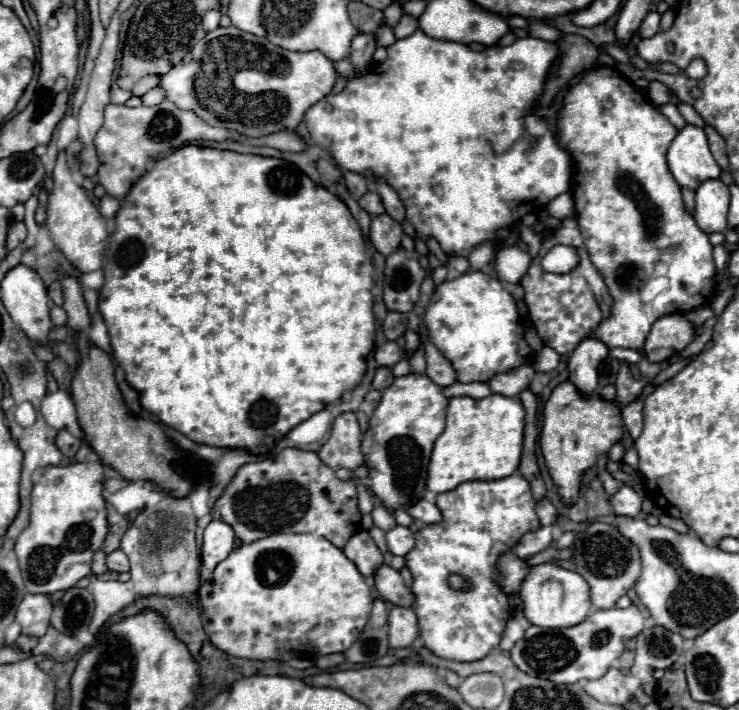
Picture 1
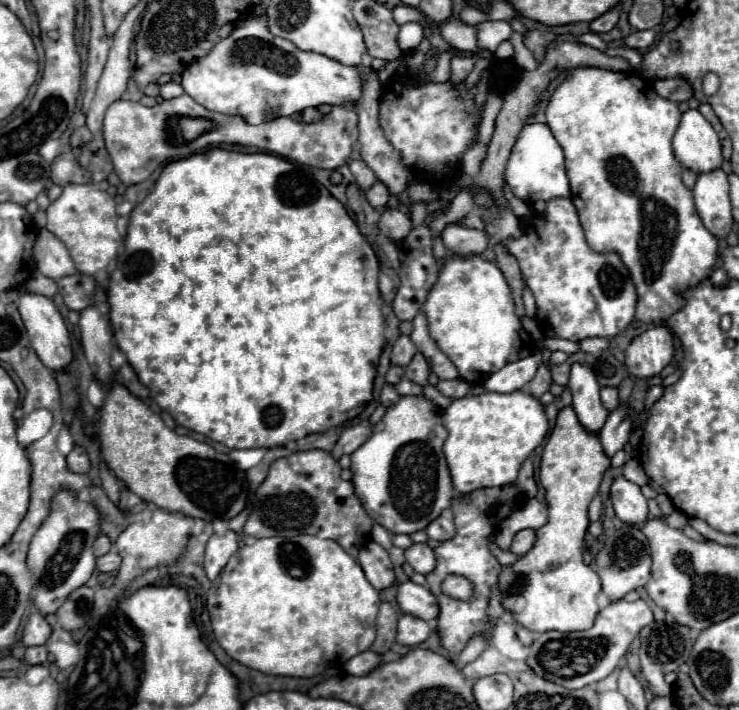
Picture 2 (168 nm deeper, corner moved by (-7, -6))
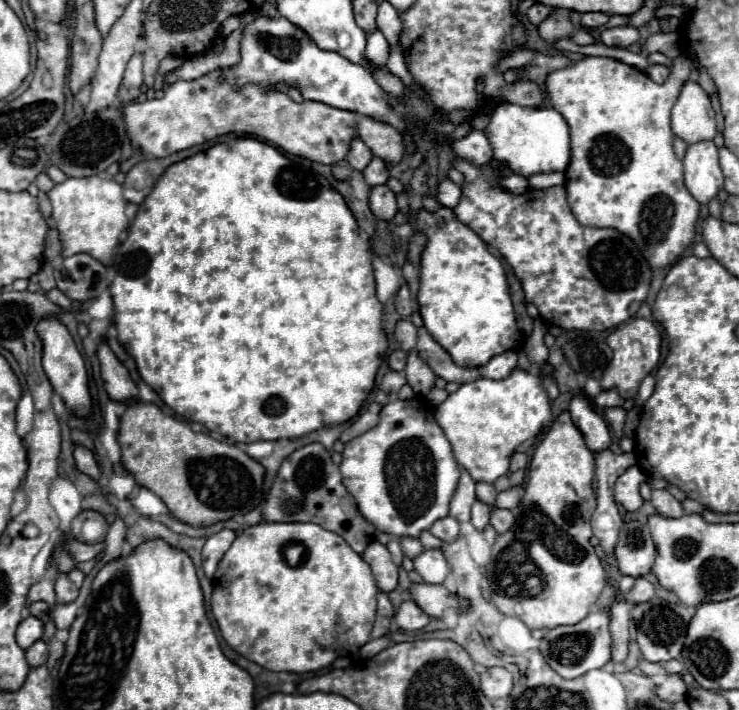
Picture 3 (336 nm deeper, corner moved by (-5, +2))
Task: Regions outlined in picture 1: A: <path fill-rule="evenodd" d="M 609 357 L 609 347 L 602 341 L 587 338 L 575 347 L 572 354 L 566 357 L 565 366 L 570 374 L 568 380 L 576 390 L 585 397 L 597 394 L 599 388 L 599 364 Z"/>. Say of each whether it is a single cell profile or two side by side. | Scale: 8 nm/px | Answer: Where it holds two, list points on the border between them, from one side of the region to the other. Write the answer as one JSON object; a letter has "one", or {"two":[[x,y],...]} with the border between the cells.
{"A":"one"}

